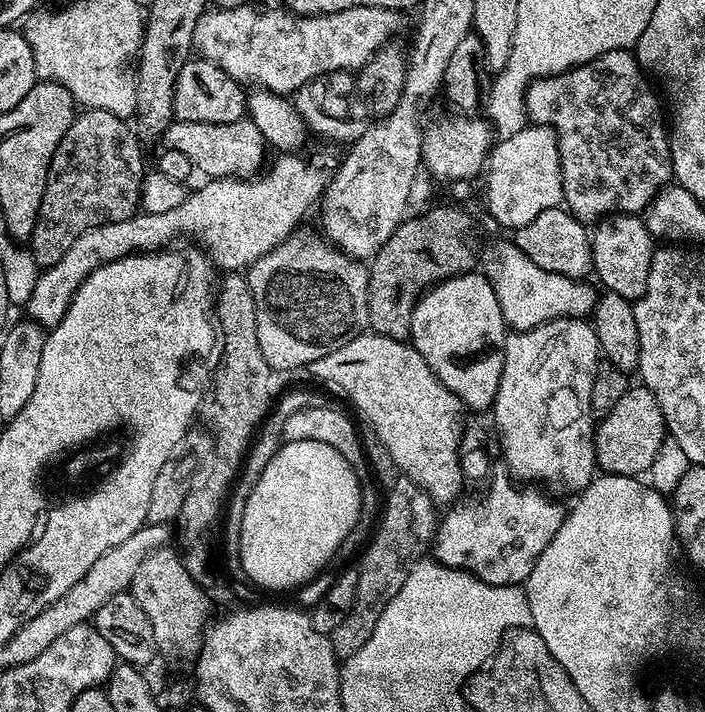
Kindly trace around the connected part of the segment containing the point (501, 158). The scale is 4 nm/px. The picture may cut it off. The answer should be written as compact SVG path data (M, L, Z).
M529 123L518 130L518 134L510 134L510 138L500 140L488 153L483 180L484 188L488 191L489 214L509 230L526 226L526 222L534 222L542 210L561 207L564 204L564 191L555 130Z

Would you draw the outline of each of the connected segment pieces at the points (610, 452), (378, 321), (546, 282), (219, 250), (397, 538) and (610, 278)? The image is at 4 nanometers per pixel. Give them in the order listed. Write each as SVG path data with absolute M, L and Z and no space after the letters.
M643 386L629 387L614 407L599 417L594 428L596 463L599 471L613 476L635 476L647 473L648 467L664 446L666 427L658 398Z
M440 204L437 208L432 208L429 212L424 212L421 216L409 215L400 225L397 226L394 234L382 246L382 250L372 257L367 265L368 269L368 328L371 331L382 334L386 338L407 341L412 335L412 319L416 304L420 301L421 296L432 287L433 284L441 284L443 280L449 280L451 276L461 276L463 272L471 272L477 267L478 252L472 249L472 244L468 241L468 235L472 232L472 216L464 208L455 208L452 204Z
M515 242L492 244L482 252L482 275L494 286L494 294L498 294L498 306L502 306L505 325L517 332L542 326L546 320L560 320L563 316L584 318L596 306L597 289L584 284L588 282L583 279L572 280L534 266L534 262L530 262L530 258L518 250Z
M300 154L277 155L272 169L270 164L267 171L252 179L209 179L204 182L208 184L185 195L182 204L171 209L172 212L182 208L186 210L182 222L176 222L172 228L172 234L177 239L185 236L196 238L196 242L206 249L207 255L221 269L247 269L270 250L280 248L299 229L296 227L300 219L311 208L313 211L324 195L330 179L329 173L324 173L316 164L307 164L302 157Z
M403 474L397 477L388 497L383 497L378 523L359 557L360 572L355 573L356 598L352 601L352 609L341 616L330 637L332 648L340 658L358 654L358 650L366 646L370 634L374 634L380 612L386 610L390 598L402 590L402 582L406 582L408 571L429 551L436 534L437 505L410 477Z
M616 214L599 221L591 229L590 235L594 276L604 283L607 291L622 294L622 298L633 302L641 300L646 294L646 281L650 279L650 262L654 251L654 237L645 221L636 214Z

